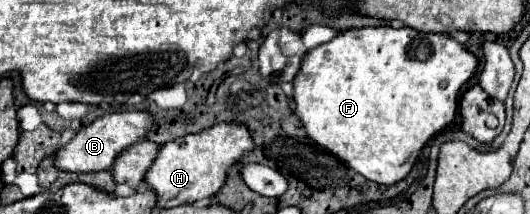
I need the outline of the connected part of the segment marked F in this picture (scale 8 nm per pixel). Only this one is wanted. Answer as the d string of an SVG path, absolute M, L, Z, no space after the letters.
M407 26L351 28L305 54L293 80L293 112L315 144L341 158L367 180L391 186L411 172L425 142L453 122L459 88L475 70L477 58L445 34L425 34Z

